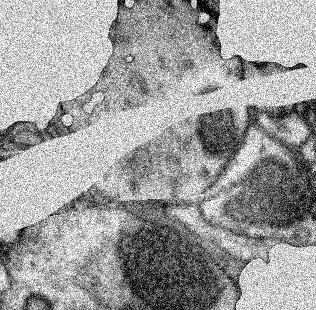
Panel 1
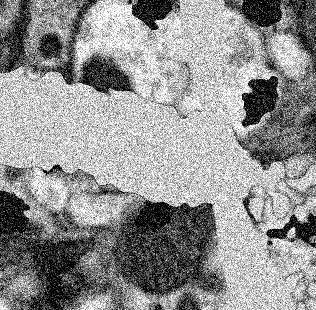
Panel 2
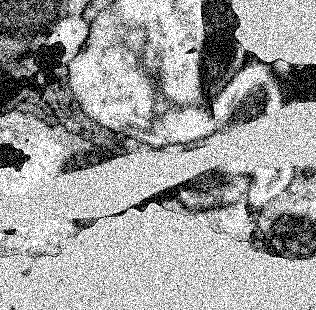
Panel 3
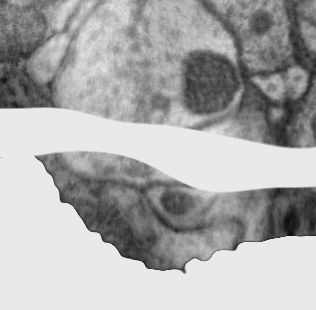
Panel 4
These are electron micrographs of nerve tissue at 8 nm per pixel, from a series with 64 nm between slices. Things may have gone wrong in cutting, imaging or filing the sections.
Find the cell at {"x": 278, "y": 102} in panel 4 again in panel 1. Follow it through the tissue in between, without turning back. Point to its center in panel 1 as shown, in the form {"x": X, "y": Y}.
{"x": 293, "y": 130}

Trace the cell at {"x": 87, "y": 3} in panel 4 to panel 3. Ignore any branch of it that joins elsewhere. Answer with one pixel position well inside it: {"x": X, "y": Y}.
{"x": 104, "y": 0}

